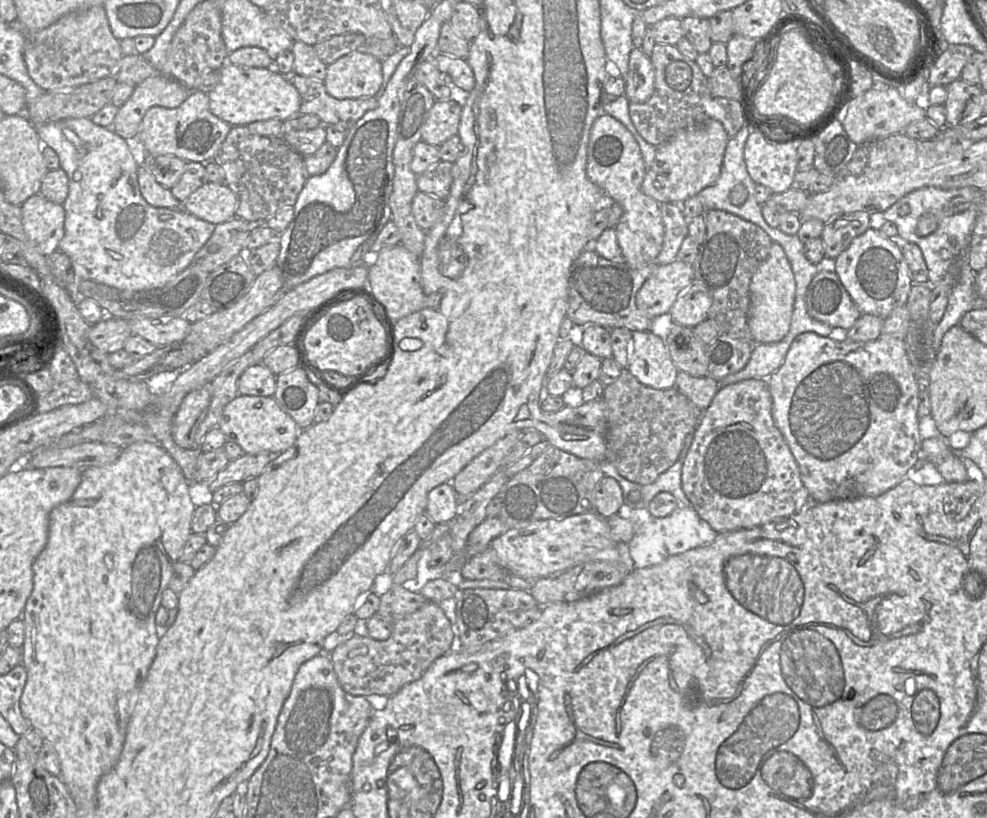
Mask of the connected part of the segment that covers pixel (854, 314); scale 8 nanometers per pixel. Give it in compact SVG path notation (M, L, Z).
M824 269L812 279L806 292L808 314L829 326L849 330L861 316L835 271Z

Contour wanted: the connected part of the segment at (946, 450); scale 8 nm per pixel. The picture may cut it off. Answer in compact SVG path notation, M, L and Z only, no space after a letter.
M943 435L924 439L922 449L925 457L935 464L946 482L970 480L961 457L949 447Z

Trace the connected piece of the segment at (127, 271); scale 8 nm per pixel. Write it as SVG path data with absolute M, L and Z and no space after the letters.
M72 118L43 125L34 125L34 127L36 128L36 133L42 145L47 145L57 153L60 160L60 168L63 169L68 176L69 191L63 203L65 211L64 236L59 242L58 250L61 250L70 258L78 282L91 280L119 290L128 291L143 291L163 287L193 262L197 252L212 236L216 225L197 218L186 212L183 208L171 209L154 207L144 199L138 184L137 170L139 165L135 161L126 139L113 131L113 123L108 127L102 127L96 125L91 118Z

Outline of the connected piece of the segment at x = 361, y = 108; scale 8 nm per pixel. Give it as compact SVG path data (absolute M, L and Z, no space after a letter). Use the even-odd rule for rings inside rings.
M296 74L290 75L289 79L301 98L299 115L316 115L321 120L322 125L325 126L335 125L338 129L350 130L366 112L374 110L378 106L376 96L359 99L337 99L327 93L324 81Z

